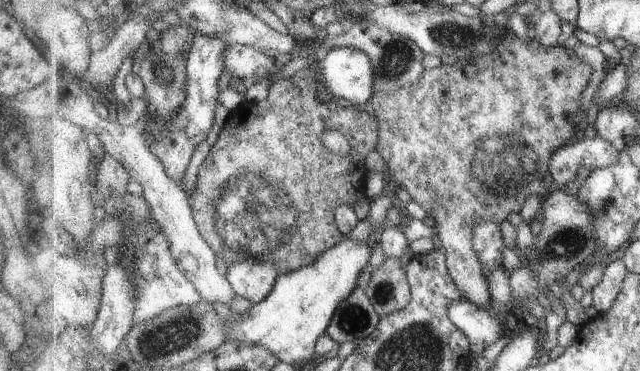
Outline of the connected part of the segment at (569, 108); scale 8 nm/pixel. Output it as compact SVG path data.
M514 32L500 42L500 46L496 48L496 52L480 56L475 59L478 66L478 74L472 79L466 78L466 66L471 63L470 60L454 61L449 64L442 64L440 68L427 69L421 80L402 88L398 94L388 94L388 92L378 92L372 98L372 103L376 115L380 117L380 144L378 150L384 156L389 164L389 176L395 179L400 187L406 188L414 201L417 201L427 212L429 216L433 216L436 221L436 232L443 243L449 270L458 284L458 288L462 290L462 294L466 296L468 301L486 308L492 304L491 283L488 281L484 263L478 252L474 250L474 227L477 223L483 221L492 221L496 224L502 224L508 220L508 216L514 213L522 212L524 202L532 195L536 195L543 200L549 197L557 187L557 181L554 178L553 171L550 168L550 162L554 158L554 154L563 146L568 146L576 139L580 138L582 129L585 126L585 112L582 108L582 94L594 74L594 66L588 64L586 60L580 58L580 54L573 49L567 49L558 44L558 46L544 46L540 40L529 38L528 40L520 39Z

